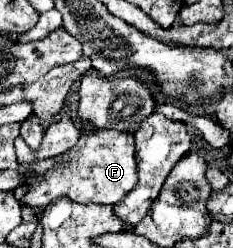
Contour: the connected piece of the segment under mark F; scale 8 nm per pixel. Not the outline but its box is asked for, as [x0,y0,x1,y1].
[17,131,137,207]

